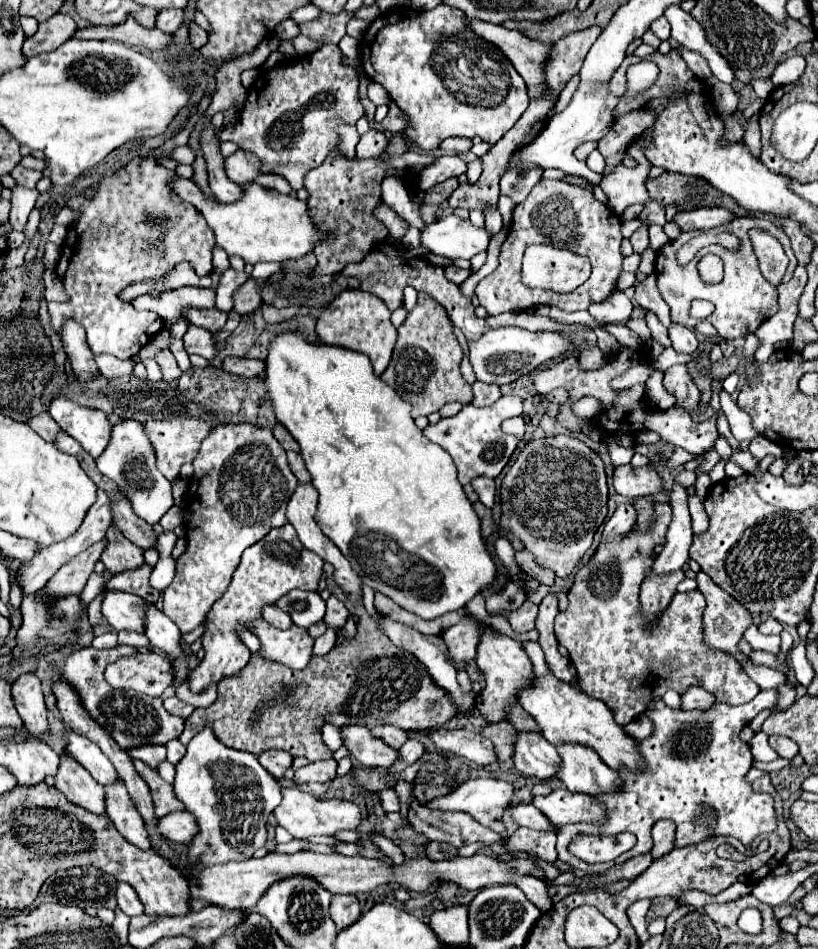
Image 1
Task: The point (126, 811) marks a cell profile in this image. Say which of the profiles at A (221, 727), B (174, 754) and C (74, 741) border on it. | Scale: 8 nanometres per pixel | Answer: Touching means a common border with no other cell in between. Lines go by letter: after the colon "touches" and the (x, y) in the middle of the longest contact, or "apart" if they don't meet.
A: apart
B: apart
C: touches (111, 783)

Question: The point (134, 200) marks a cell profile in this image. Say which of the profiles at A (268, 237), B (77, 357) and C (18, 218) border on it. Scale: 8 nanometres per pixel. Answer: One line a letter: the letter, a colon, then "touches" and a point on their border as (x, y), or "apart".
A: touches (202, 217)
B: touches (84, 331)
C: apart

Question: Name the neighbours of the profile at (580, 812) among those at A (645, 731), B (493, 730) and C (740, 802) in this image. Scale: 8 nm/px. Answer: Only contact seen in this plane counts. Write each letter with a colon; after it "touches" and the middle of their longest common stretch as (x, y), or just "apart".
A: apart
B: apart
C: touches (588, 822)

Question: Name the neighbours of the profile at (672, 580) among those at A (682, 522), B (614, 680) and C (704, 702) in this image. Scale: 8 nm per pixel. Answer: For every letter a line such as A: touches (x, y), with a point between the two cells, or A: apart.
A: touches (665, 573)
B: touches (640, 604)
C: apart

